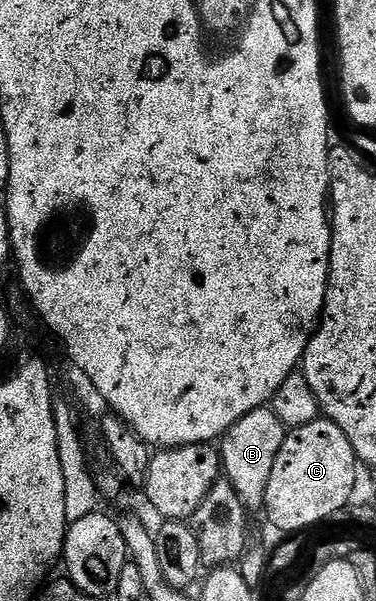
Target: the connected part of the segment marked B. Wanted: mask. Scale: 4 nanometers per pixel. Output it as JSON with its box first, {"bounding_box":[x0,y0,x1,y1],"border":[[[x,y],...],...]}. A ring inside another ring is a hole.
{"bounding_box":[219,406,286,514],"border":[[[266,406],[251,410],[251,414],[243,414],[243,418],[239,418],[239,422],[235,422],[235,426],[231,426],[231,430],[219,441],[224,479],[229,481],[239,502],[250,514],[264,509],[267,482],[271,482],[271,470],[275,467],[275,458],[279,458],[286,431],[286,426],[272,407]]]}

